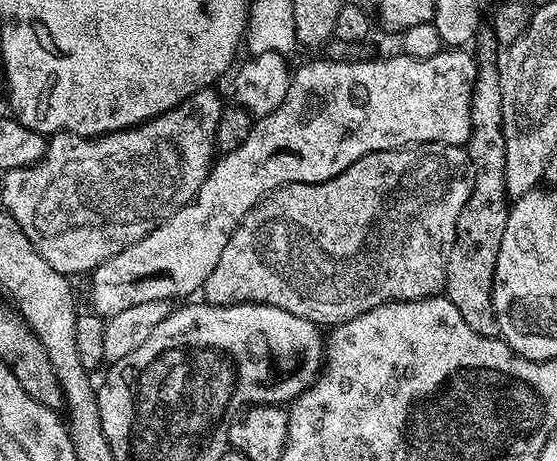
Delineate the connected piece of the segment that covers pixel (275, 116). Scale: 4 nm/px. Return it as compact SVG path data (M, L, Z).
M444 47L441 48L439 53L431 55L430 58L412 58L398 55L398 57L384 57L381 61L369 59L356 62L334 62L327 59L319 59L320 61L312 61L309 65L302 66L298 71L296 69L291 74L289 90L286 92L286 97L282 100L281 105L272 113L261 116L253 124L250 135L246 135L246 143L242 143L242 147L223 154L213 164L212 170L206 175L206 179L202 183L202 187L198 187L198 191L190 203L186 203L178 211L174 211L174 215L170 215L170 219L166 219L161 225L154 227L154 231L150 231L150 235L146 235L142 239L138 239L138 243L118 251L118 255L106 259L100 266L92 270L90 274L92 282L88 285L88 301L92 304L89 305L91 312L99 313L101 317L107 319L118 315L118 311L126 311L126 307L135 307L138 303L154 303L155 301L172 303L175 302L175 297L188 299L192 297L190 296L191 293L199 294L204 288L210 271L214 271L214 267L218 267L218 258L222 256L222 247L226 247L226 243L230 243L230 235L234 235L234 231L240 226L245 215L266 194L282 188L283 185L289 185L290 183L322 183L326 179L334 179L338 175L342 175L342 171L346 171L346 167L350 167L355 161L362 159L362 155L367 153L377 153L387 149L402 149L409 145L425 145L428 141L441 141L447 145L459 145L461 147L467 146L470 139L470 131L472 130L470 111L472 110L472 92L476 82L476 59L471 52L468 52L469 50L464 47Z

